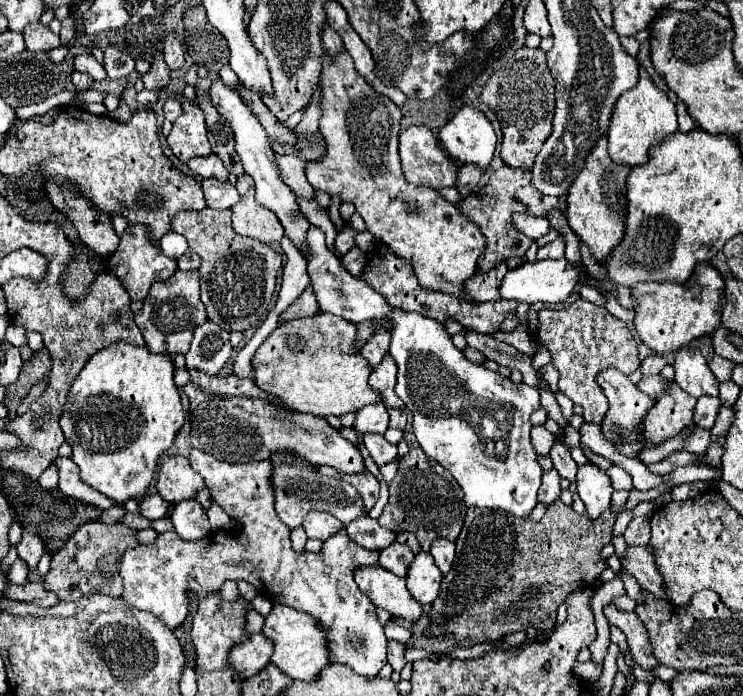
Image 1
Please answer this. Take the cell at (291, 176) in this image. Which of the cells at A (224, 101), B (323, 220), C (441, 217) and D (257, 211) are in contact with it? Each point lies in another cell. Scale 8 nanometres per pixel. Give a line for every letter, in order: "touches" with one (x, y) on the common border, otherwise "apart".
A: touches (280, 175)
B: touches (304, 197)
C: touches (306, 177)
D: apart

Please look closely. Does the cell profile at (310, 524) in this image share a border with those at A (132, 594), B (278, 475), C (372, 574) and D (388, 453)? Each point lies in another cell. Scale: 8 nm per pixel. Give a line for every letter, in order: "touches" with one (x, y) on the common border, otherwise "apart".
A: touches (333, 534)
B: touches (326, 512)
C: apart
D: apart

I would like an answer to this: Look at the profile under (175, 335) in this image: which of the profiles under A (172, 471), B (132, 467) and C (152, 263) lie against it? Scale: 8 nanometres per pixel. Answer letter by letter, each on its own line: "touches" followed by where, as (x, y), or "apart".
A: apart
B: touches (154, 352)
C: touches (157, 281)

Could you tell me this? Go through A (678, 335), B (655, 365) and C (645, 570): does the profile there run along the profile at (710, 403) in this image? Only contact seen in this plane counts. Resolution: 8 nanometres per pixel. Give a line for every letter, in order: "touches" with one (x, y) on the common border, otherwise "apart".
A: apart
B: apart
C: apart

